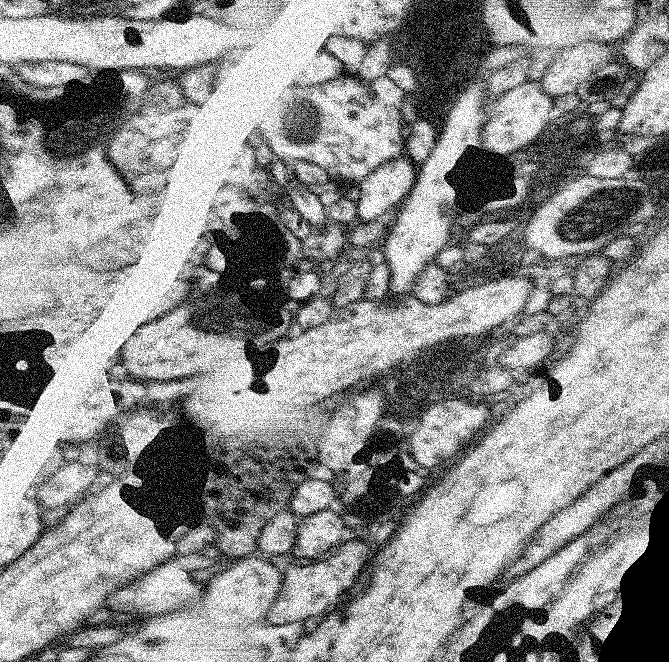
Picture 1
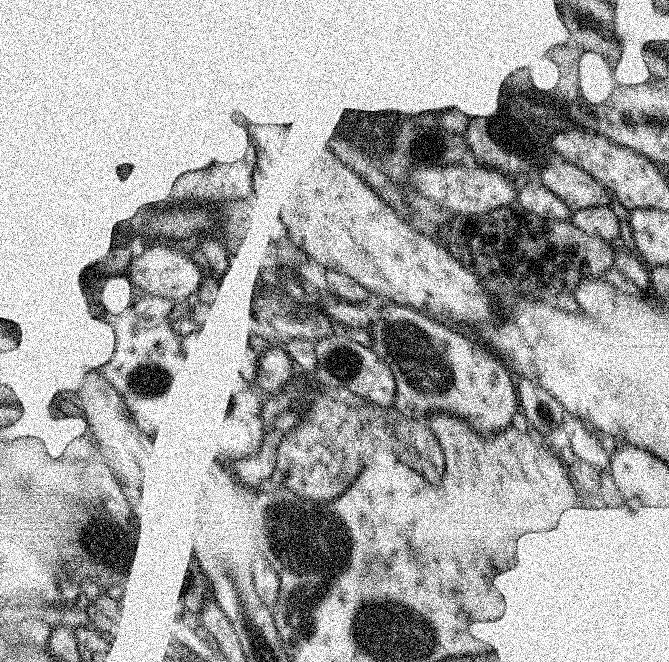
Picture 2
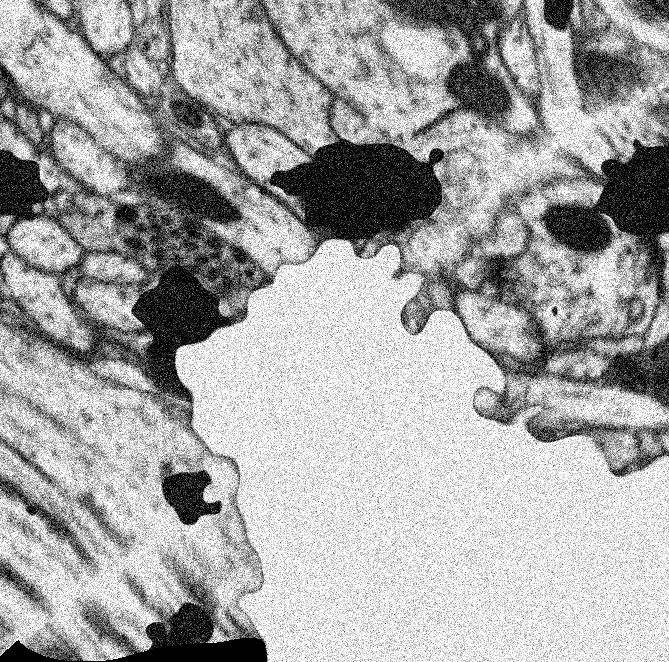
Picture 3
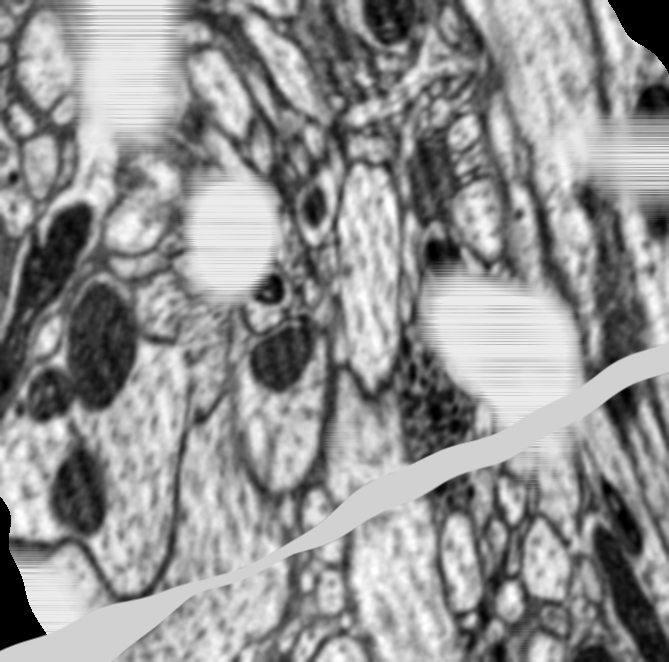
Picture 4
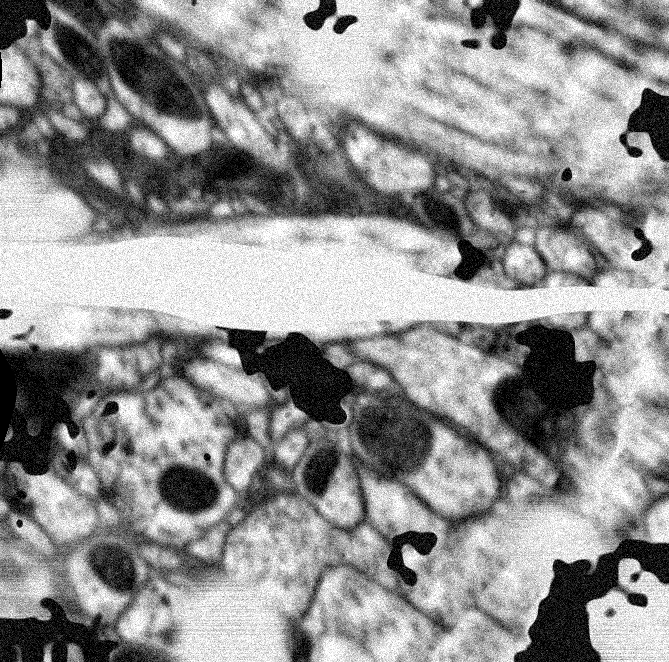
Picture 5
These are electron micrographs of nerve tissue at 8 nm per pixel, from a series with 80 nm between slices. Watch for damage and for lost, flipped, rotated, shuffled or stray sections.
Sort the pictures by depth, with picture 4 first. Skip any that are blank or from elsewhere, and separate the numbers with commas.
4, 2, 1, 3, 5

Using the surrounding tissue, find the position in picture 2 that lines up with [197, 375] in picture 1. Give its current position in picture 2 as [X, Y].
[483, 341]

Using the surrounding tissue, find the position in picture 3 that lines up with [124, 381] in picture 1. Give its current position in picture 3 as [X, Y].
[211, 122]

